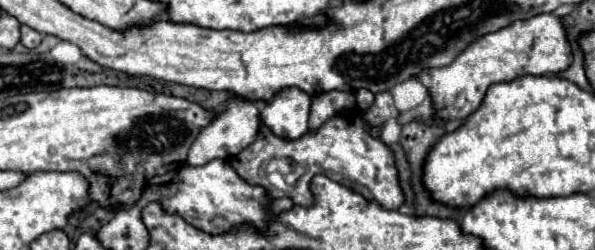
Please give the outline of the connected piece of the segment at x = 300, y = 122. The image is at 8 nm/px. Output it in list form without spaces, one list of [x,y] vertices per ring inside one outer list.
[[[299,87],[281,89],[261,111],[261,121],[283,139],[299,139],[309,129],[311,95]]]

